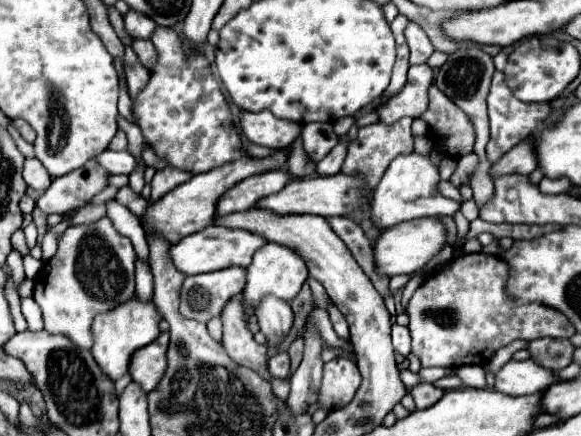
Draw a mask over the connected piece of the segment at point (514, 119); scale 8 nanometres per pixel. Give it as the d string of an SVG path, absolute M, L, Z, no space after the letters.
M495 71L495 75L493 75L493 83L491 83L491 93L489 93L487 105L489 105L489 119L491 119L491 139L487 143L487 159L491 163L495 163L505 151L515 147L523 139L527 139L535 129L541 127L541 123L551 113L549 103L523 103L523 101L515 99L515 95L505 85L505 79L503 79L501 71Z

